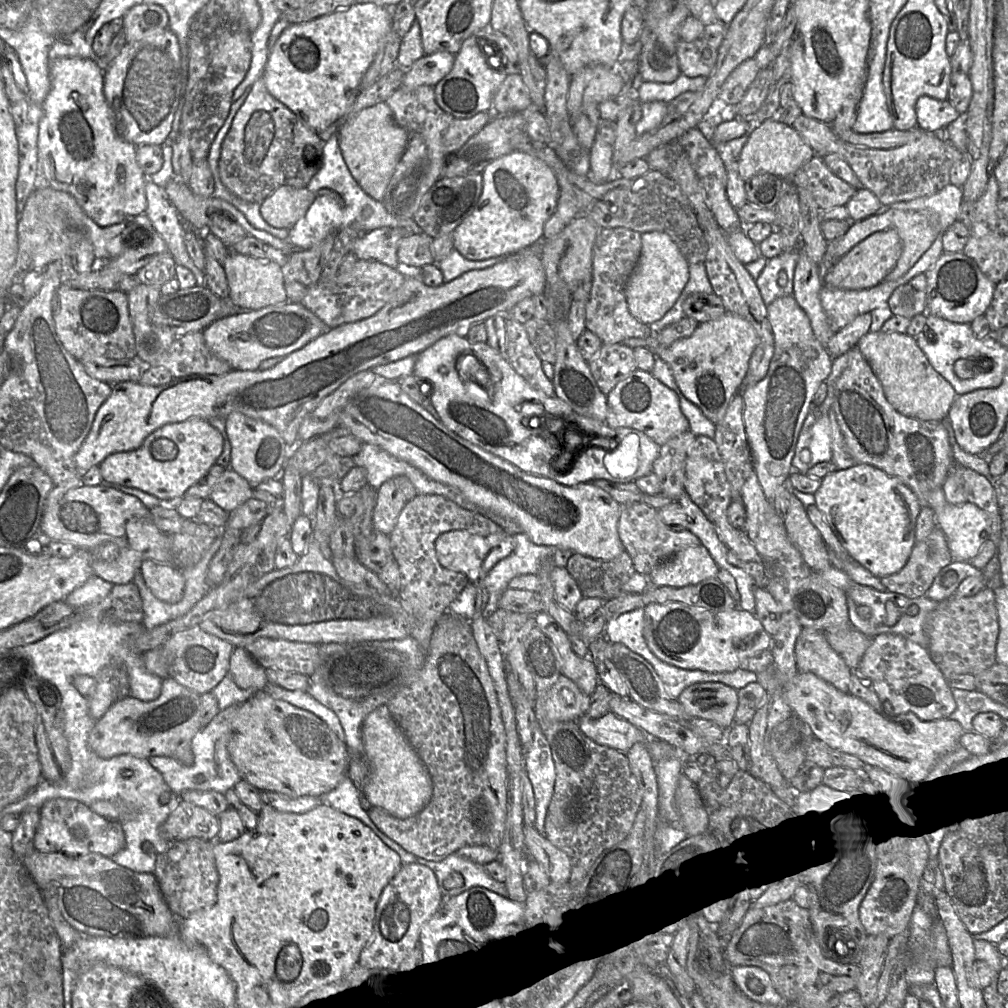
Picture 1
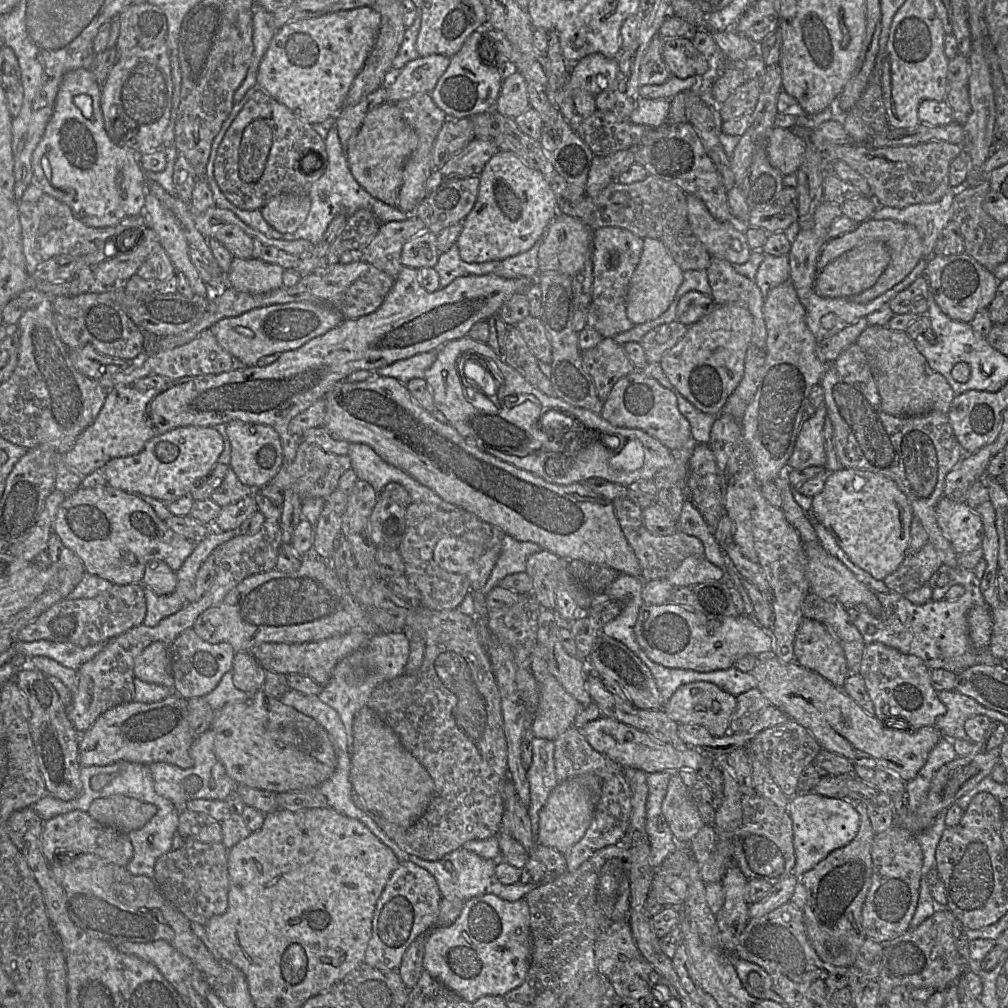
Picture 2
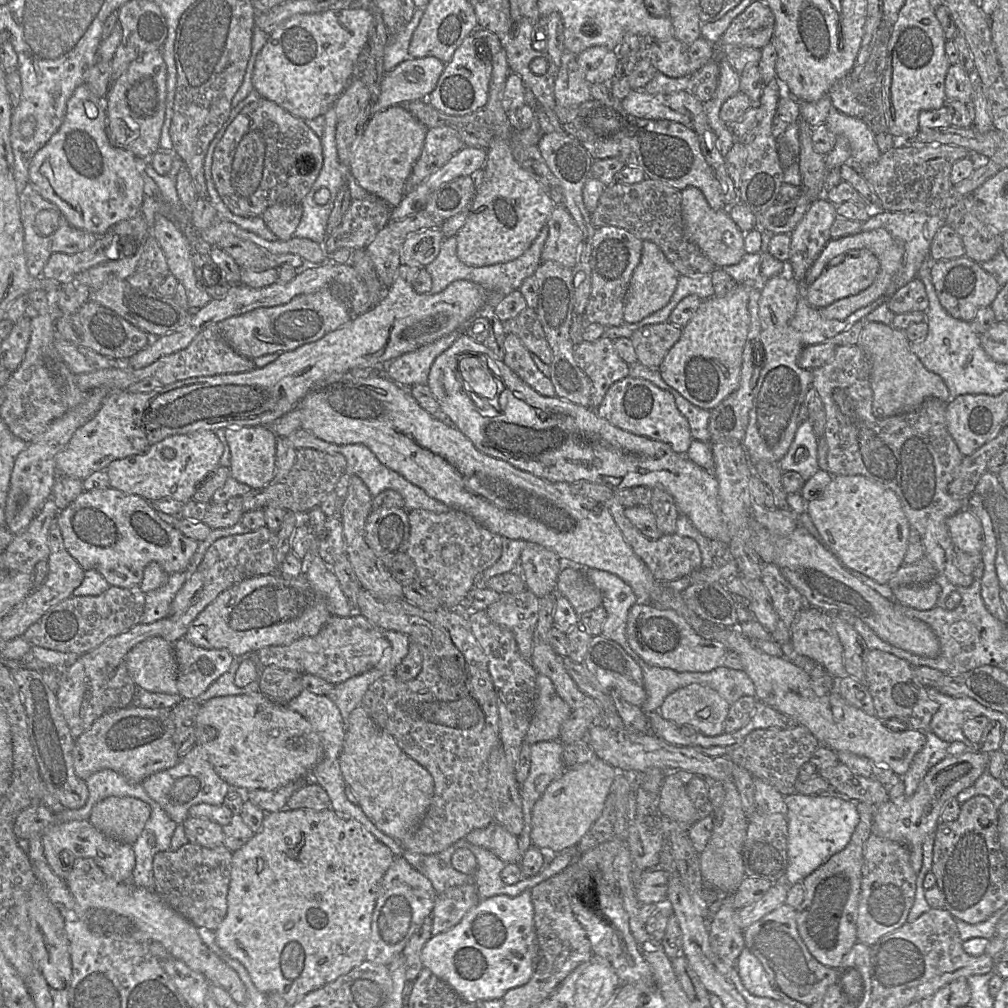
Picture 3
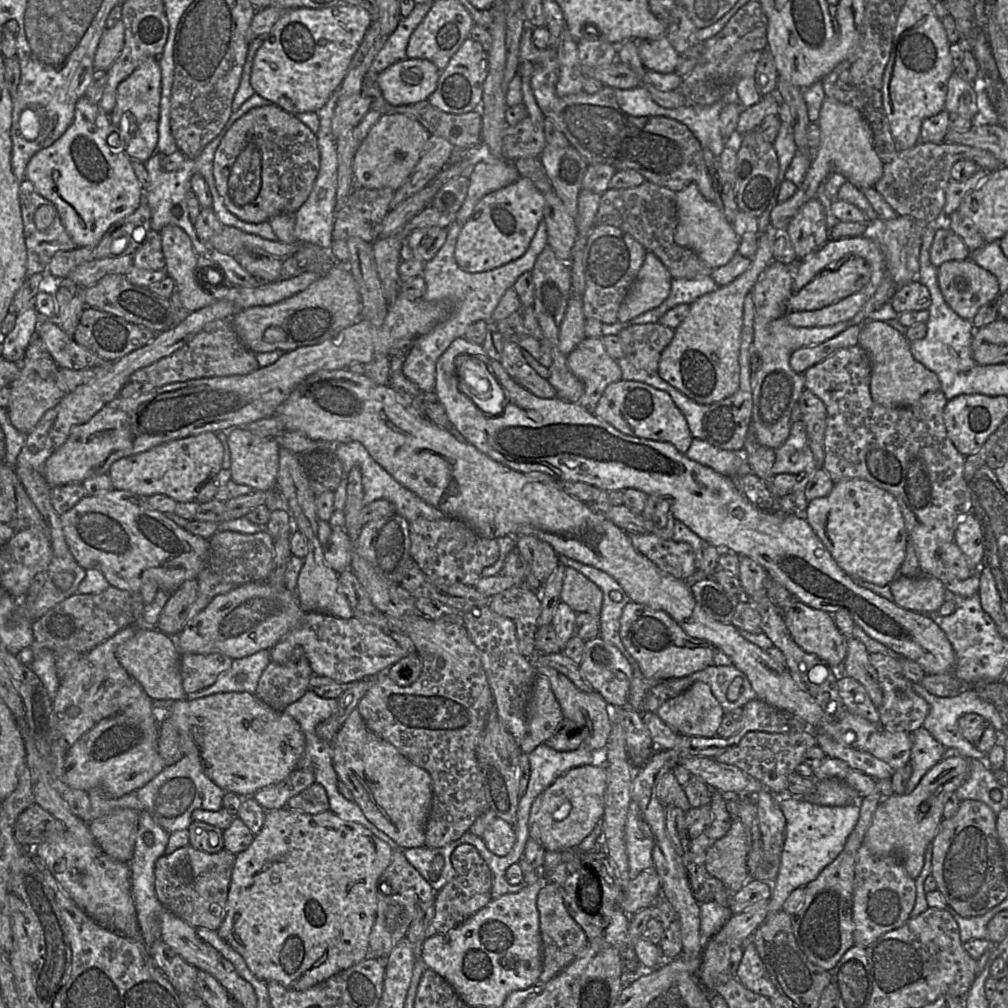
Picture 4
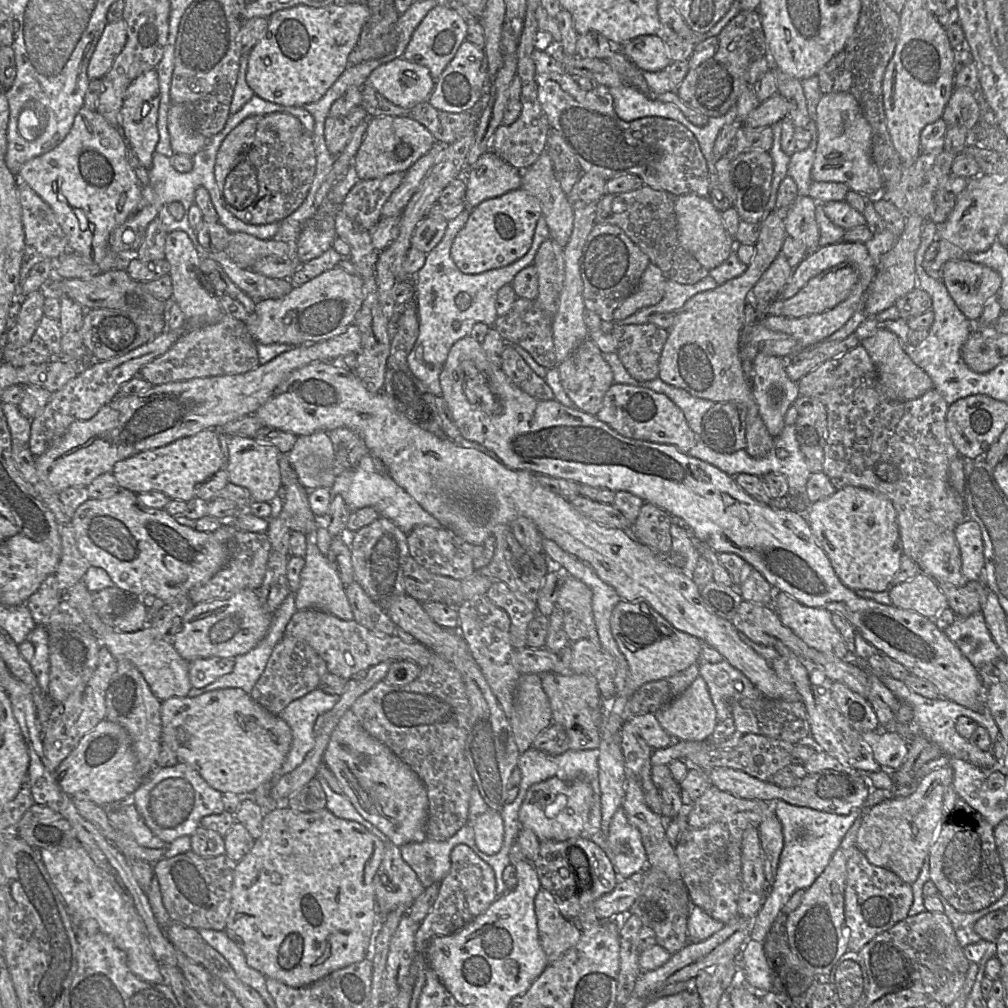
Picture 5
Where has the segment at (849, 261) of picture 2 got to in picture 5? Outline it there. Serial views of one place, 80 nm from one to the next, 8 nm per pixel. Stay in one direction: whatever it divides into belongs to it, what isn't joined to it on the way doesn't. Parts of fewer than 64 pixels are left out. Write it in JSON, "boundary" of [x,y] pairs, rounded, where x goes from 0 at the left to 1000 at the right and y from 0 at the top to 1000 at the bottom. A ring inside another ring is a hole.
{"boundary":[[[843,263],[830,269],[814,270],[811,275],[804,277],[788,294],[780,298],[770,297],[764,304],[763,313],[792,315],[812,312],[836,298],[849,283],[851,277],[851,267]]]}

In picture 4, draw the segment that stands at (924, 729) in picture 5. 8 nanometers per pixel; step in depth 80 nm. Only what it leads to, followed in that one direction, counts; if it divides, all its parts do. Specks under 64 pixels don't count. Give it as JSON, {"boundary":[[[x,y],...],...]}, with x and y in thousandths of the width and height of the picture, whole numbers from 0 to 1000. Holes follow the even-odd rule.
{"boundary":[[[907,678],[906,684],[912,690],[917,692],[923,700],[922,707],[915,721],[921,724],[938,743],[947,742],[951,745],[951,750],[957,751],[958,753],[975,754],[978,756],[979,748],[972,746],[966,738],[954,730],[950,714],[953,710],[958,708],[972,709],[977,713],[979,718],[984,719],[991,729],[991,734],[993,734],[994,726],[997,721],[996,709],[986,699],[971,692],[965,685],[957,686],[945,691],[931,691],[923,688],[913,678]]]}

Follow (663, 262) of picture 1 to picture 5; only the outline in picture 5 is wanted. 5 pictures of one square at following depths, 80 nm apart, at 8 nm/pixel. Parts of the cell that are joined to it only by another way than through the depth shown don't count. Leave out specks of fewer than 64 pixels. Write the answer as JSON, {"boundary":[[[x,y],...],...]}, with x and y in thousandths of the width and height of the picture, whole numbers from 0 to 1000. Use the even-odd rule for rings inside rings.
{"boundary":[[[645,261],[630,289],[610,307],[609,318],[616,318],[637,306],[654,301],[660,292],[661,280],[656,268]]]}

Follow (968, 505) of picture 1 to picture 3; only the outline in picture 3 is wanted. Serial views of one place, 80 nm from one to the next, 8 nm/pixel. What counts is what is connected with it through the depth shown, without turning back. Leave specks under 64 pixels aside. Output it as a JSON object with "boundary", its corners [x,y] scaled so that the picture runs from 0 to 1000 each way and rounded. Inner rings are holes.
{"boundary":[[[960,505],[939,515],[938,521],[949,546],[970,552],[976,540],[975,523],[972,516]]]}

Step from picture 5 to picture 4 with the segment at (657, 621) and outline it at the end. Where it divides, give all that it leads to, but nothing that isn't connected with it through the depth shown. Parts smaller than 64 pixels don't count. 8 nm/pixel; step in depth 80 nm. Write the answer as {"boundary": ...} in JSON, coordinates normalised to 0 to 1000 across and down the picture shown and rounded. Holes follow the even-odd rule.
{"boundary":[[[626,596],[619,601],[614,630],[641,673],[675,673],[708,660],[710,643],[705,638],[684,631],[661,607],[649,605],[640,599]]]}

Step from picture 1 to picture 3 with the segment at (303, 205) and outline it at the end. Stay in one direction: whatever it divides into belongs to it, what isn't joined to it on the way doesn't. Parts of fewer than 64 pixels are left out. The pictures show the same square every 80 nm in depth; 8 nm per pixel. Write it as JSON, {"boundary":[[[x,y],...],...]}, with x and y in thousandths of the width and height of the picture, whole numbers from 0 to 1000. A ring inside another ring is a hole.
{"boundary":[[[273,202],[266,205],[260,212],[264,224],[279,239],[292,235],[299,219],[301,205],[296,202]]]}

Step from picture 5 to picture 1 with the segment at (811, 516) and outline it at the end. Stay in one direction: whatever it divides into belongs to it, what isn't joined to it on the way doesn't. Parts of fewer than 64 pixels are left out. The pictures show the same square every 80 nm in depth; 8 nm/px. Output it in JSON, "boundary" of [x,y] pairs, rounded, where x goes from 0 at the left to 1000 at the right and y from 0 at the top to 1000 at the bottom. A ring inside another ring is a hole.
{"boundary":[[[850,460],[819,471],[808,492],[810,503],[835,542],[868,572],[888,569],[898,562],[909,539],[909,515],[914,501],[891,473],[862,460]]]}

